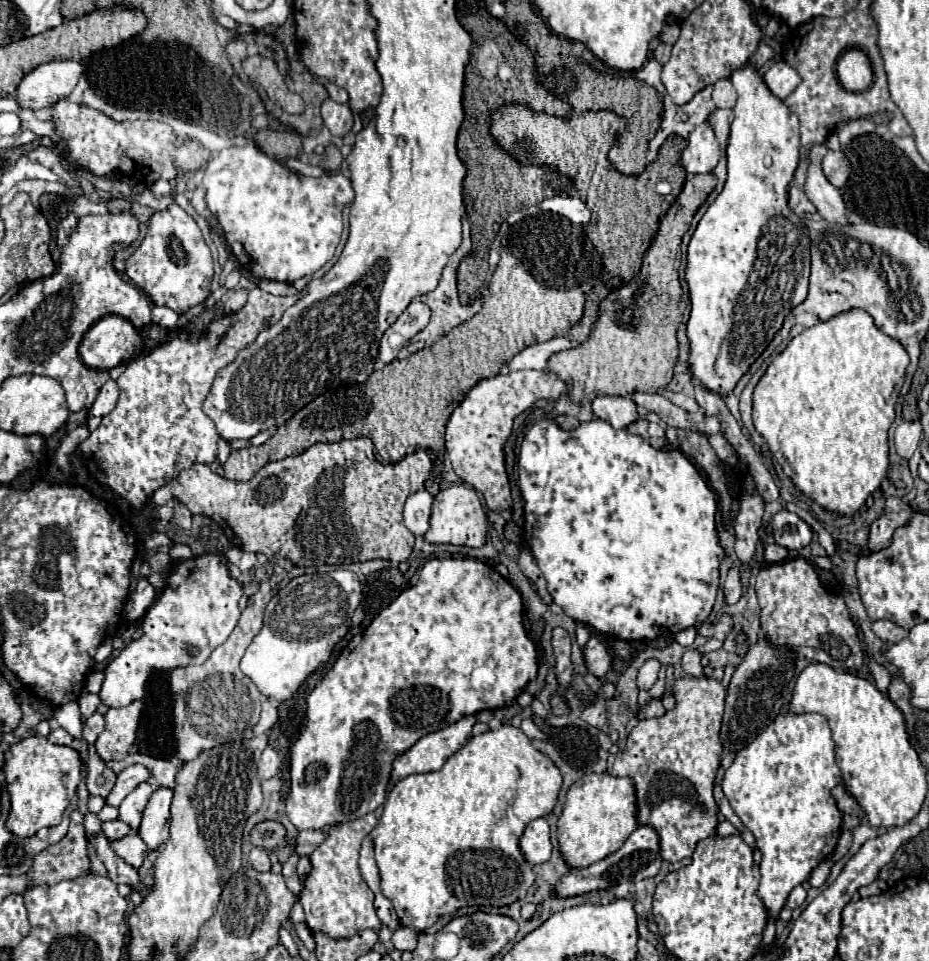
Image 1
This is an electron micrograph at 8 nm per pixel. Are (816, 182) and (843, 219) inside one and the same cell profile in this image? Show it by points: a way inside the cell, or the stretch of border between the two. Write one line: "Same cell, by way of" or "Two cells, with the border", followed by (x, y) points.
Same cell, by way of (826, 207)

